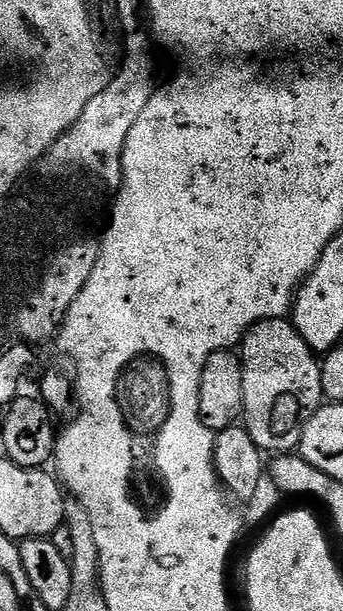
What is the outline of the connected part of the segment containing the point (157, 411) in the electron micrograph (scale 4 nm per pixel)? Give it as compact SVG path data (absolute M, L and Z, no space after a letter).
M136 351L135 354L129 355L129 359L125 359L125 363L121 363L121 371L117 371L117 379L113 379L113 403L121 414L121 425L125 427L131 439L135 437L137 441L149 441L145 437L147 433L162 431L161 427L166 425L168 419L173 419L171 392L169 367L163 365L161 355L157 355L157 351Z

